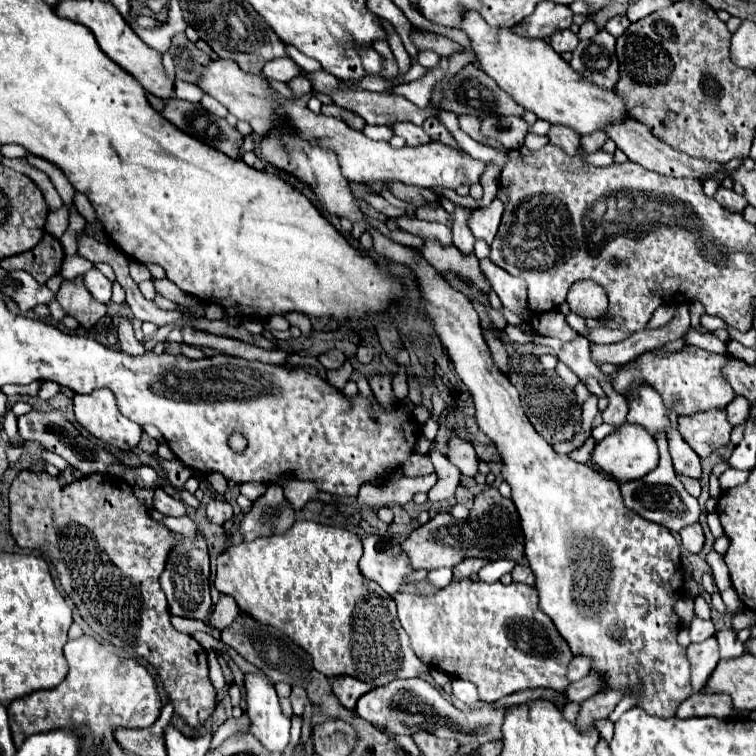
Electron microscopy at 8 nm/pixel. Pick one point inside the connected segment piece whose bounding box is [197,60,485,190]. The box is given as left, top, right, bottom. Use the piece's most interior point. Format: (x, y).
(248, 96)

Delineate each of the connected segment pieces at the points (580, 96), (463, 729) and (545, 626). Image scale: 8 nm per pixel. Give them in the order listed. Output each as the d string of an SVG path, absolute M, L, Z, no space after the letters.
M467 12L461 30L469 34L471 48L479 58L479 66L525 110L549 124L567 126L581 136L603 130L613 122L631 118L625 102L615 90L597 88L589 78L581 76L567 64L545 40L527 40L509 28L491 28L477 12Z
M411 678L411 680L393 680L385 686L377 686L365 692L357 700L355 712L363 720L381 728L389 738L403 734L413 736L415 732L425 730L437 738L453 738L461 746L465 746L471 742L485 744L491 740L501 740L501 724L507 708L483 706L479 710L457 710L447 698L439 694L435 686L431 686L421 678Z
M463 578L453 582L435 594L413 594L397 592L393 596L397 604L397 616L407 632L415 656L429 668L441 668L453 678L469 680L477 686L479 698L483 702L495 702L507 694L527 690L527 688L551 688L561 692L567 688L567 664L573 654L567 648L567 642L559 636L553 622L539 610L537 590L527 584L501 584L501 582L471 582Z

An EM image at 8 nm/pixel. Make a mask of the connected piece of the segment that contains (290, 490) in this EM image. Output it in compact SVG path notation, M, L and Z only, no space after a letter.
M289 478L289 480L283 484L283 492L285 492L285 498L291 498L289 504L295 506L293 510L301 510L301 508L305 506L305 502L311 500L311 496L317 492L317 488L315 488L313 482Z

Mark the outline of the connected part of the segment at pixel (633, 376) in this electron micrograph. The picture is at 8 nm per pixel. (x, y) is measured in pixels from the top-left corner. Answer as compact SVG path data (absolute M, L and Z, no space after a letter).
M685 344L681 350L665 354L665 356L647 352L639 358L627 362L621 370L611 374L611 384L613 384L615 392L625 396L625 400L629 400L629 394L635 388L651 386L653 390L659 392L667 410L671 410L679 416L687 416L687 414L695 414L695 412L701 412L707 408L725 408L733 400L735 392L727 384L727 380L723 380L723 376L721 376L721 366L725 364L725 360L727 360L727 356L711 354L707 350Z

